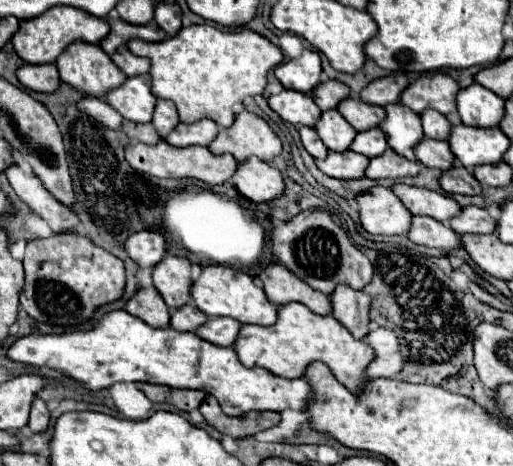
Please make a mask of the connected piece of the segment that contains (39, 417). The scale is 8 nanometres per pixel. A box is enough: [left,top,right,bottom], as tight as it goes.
[28,398,50,434]

